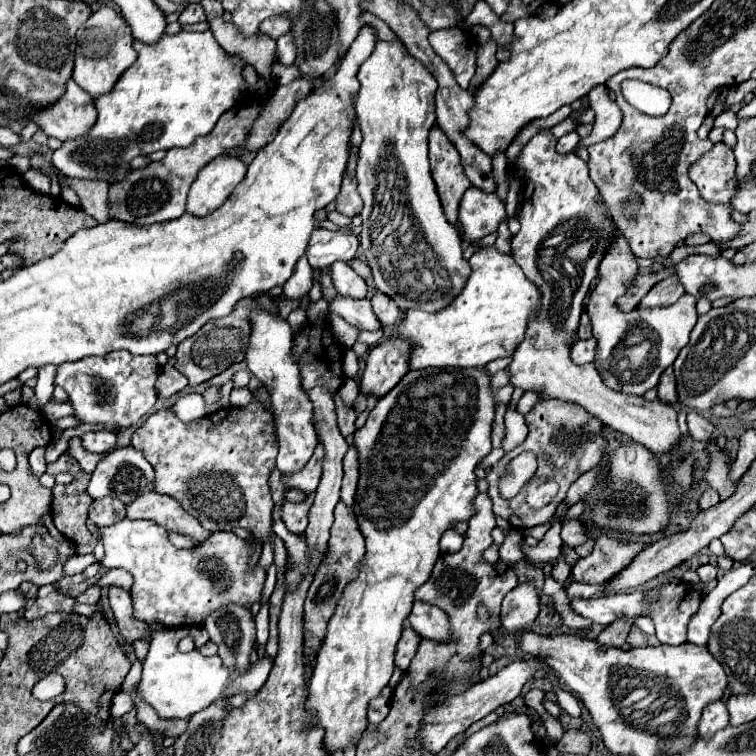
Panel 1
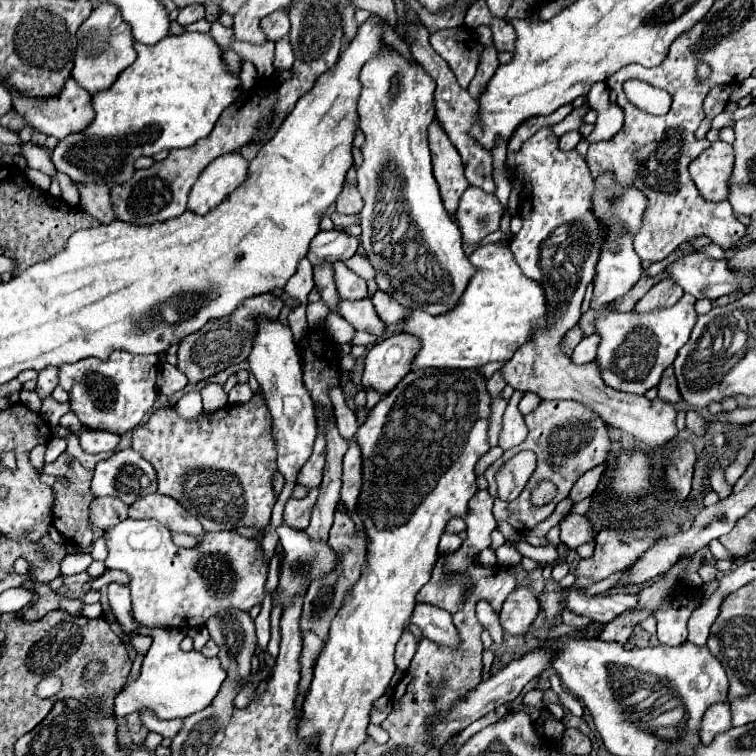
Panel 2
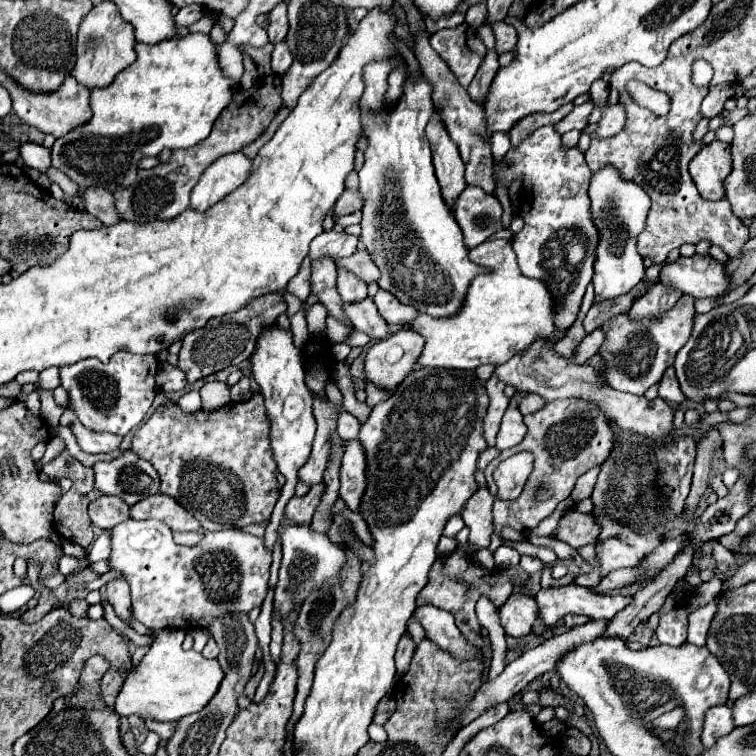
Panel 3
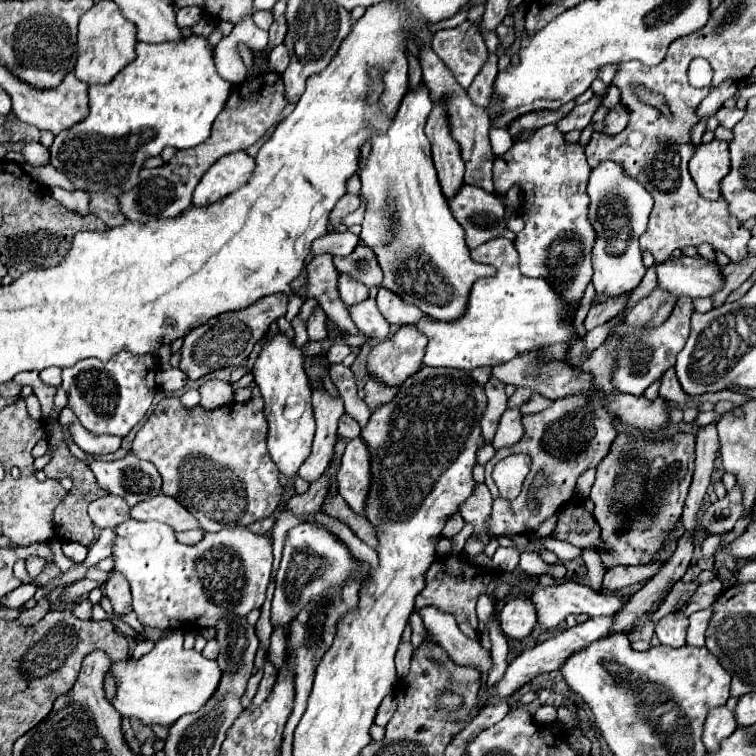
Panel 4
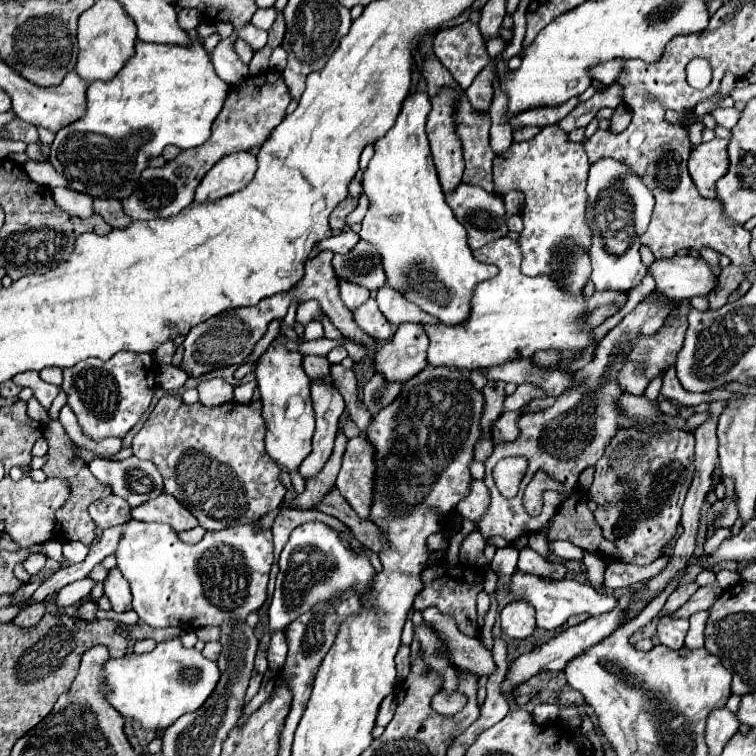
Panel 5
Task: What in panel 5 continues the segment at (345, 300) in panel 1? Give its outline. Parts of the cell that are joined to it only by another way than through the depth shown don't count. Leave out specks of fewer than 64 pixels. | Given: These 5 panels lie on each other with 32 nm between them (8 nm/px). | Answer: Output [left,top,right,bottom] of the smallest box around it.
[352,298,392,340]

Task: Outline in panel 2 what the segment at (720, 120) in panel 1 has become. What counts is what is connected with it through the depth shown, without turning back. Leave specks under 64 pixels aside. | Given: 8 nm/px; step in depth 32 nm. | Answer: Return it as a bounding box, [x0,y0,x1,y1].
[711,110,735,129]

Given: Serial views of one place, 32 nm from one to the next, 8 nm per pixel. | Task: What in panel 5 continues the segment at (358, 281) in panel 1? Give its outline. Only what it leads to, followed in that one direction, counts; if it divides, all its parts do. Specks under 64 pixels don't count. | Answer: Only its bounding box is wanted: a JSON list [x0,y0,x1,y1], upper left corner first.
[340,280,370,310]

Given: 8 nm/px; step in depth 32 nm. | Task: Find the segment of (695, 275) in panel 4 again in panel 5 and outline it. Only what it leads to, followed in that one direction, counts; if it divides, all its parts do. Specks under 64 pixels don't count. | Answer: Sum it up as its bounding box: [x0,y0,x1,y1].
[650,256,718,302]

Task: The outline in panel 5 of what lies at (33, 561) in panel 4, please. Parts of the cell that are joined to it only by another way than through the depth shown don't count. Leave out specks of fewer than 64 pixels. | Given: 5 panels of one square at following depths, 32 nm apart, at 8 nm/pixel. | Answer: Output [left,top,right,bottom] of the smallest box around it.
[23,553,46,576]

